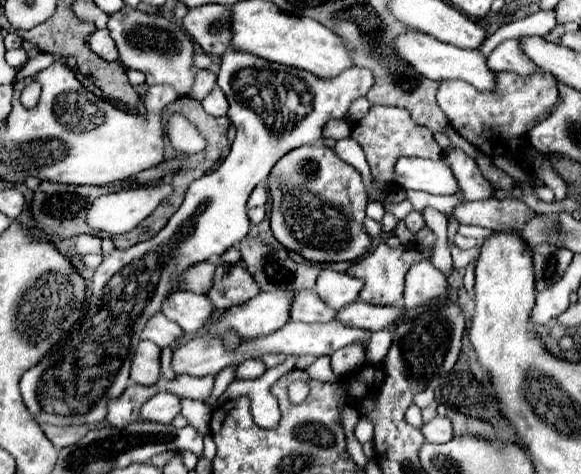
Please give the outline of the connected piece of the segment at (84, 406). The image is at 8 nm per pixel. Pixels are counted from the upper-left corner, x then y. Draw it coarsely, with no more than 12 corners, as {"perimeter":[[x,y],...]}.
{"perimeter":[[246,51],[236,139],[158,235],[94,271],[80,331],[20,379],[40,425],[102,423],[184,271],[248,235],[280,157],[368,93]]}

